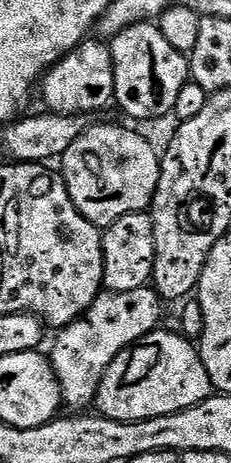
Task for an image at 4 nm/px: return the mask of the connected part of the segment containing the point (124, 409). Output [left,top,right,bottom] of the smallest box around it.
[94,330,213,423]

